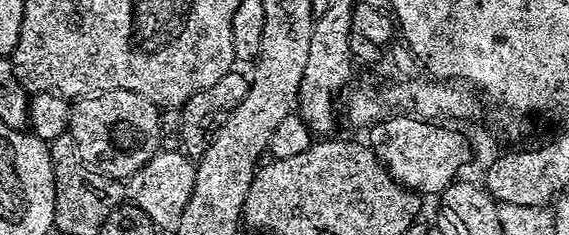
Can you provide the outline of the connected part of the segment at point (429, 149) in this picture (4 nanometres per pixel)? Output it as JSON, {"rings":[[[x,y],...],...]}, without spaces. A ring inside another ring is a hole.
{"rings":[[[392,115],[391,118],[374,124],[366,135],[365,139],[371,151],[381,161],[381,165],[385,165],[387,172],[408,191],[414,191],[423,197],[438,196],[450,183],[460,178],[459,170],[471,163],[471,147],[467,139],[461,132],[455,131],[454,126],[444,125],[439,121],[417,119],[414,115]]]}

